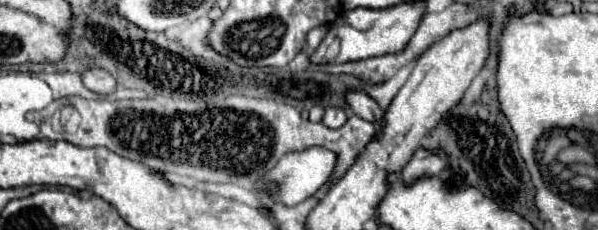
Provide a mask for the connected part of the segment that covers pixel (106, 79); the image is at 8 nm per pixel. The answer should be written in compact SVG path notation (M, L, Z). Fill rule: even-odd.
M98 67L86 69L80 77L82 77L82 83L84 83L90 91L96 91L96 93L110 93L110 91L114 91L114 87L116 87L114 77L112 77L108 71L98 69Z

